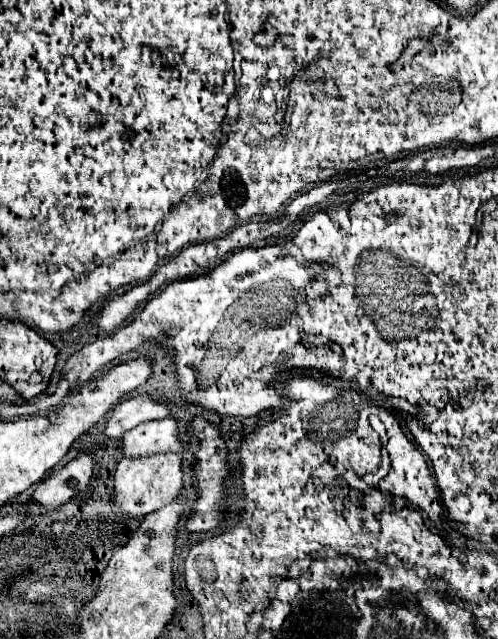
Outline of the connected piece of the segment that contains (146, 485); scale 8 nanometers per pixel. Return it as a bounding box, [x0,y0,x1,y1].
[113,453,183,519]

